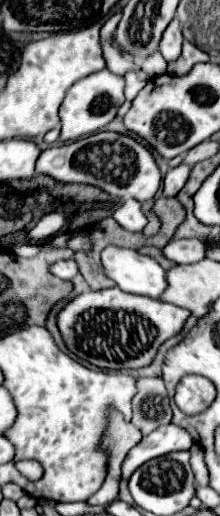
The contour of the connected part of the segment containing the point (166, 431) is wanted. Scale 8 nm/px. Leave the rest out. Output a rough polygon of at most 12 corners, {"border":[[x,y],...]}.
{"border":[[166,424],[144,436],[122,462],[122,480],[144,462],[190,450],[192,436]]}

